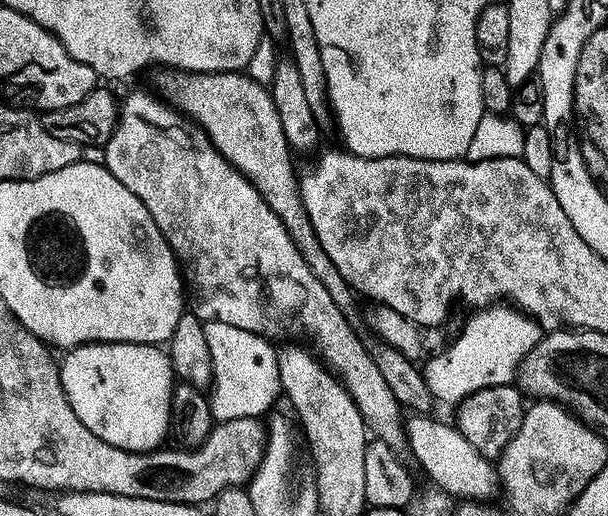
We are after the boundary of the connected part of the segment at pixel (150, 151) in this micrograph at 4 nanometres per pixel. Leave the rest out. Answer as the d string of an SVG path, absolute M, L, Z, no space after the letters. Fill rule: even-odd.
M152 91L149 92L133 92L126 100L123 100L119 108L115 130L109 141L103 146L103 152L105 152L103 163L111 174L115 174L115 178L119 178L119 182L123 182L123 186L127 186L127 190L131 190L131 194L135 194L135 198L139 198L139 202L143 202L143 206L147 206L147 214L151 214L155 226L159 226L163 238L172 248L173 255L177 257L180 267L183 269L183 284L187 289L187 300L193 303L190 304L191 311L205 322L227 322L227 326L239 326L239 330L251 330L256 336L266 338L281 336L284 332L291 331L292 328L301 327L317 343L318 349L316 348L316 351L319 353L320 359L336 373L345 389L351 394L355 406L359 406L359 414L363 418L366 429L376 439L382 440L387 446L394 448L398 454L404 453L407 441L401 403L395 398L395 394L391 394L391 386L387 386L379 366L375 366L374 353L365 349L364 342L357 337L356 330L349 325L348 318L341 313L342 305L333 300L331 294L327 294L327 286L323 286L323 282L319 282L319 278L315 278L315 274L311 274L311 266L307 266L303 254L295 246L291 234L283 226L283 222L277 217L275 210L271 210L271 206L267 206L267 202L261 197L259 190L255 190L253 183L238 168L232 168L227 162L227 158L223 158L223 154L217 152L217 148L204 132L200 130L188 132L185 129L186 121L183 119L182 113L170 108Z

